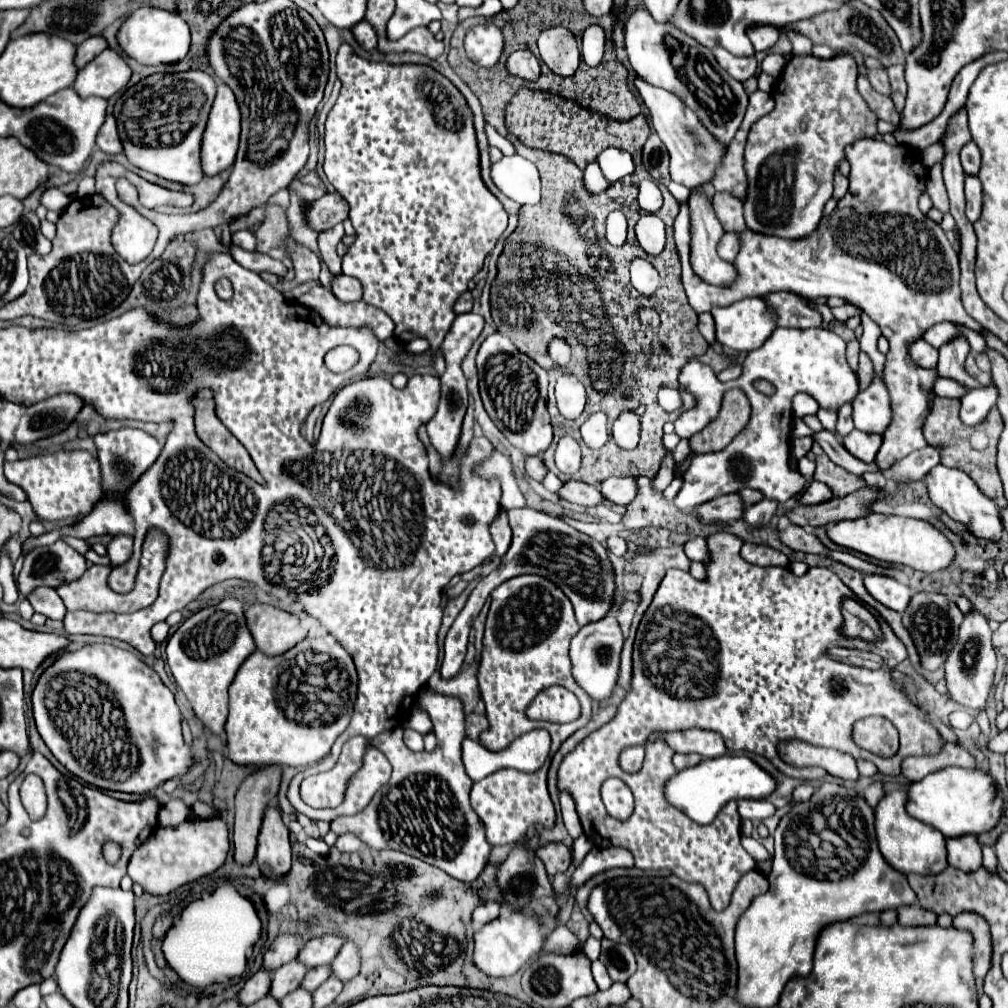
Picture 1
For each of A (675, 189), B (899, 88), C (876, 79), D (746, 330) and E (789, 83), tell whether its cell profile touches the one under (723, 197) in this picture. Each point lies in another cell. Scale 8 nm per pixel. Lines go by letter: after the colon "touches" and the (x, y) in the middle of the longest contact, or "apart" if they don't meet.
A: apart
B: apart
C: apart
D: apart
E: touches (743, 214)

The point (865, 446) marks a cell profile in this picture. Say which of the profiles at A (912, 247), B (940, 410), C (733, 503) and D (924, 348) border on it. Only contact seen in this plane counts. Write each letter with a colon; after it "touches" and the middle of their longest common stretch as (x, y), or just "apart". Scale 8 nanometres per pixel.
A: touches (878, 449)
B: apart
C: apart
D: apart

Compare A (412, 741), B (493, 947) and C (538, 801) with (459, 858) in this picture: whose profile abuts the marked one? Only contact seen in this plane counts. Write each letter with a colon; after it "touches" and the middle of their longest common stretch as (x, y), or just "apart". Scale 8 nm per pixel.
A: touches (406, 744)
B: apart
C: touches (478, 817)

